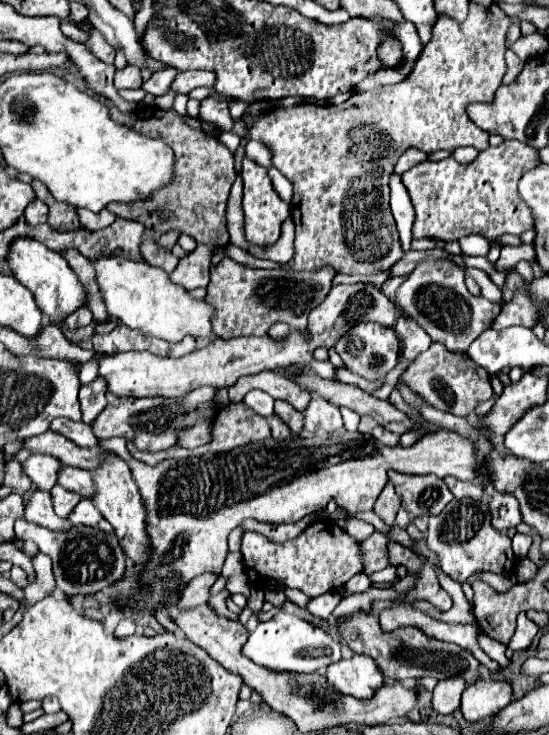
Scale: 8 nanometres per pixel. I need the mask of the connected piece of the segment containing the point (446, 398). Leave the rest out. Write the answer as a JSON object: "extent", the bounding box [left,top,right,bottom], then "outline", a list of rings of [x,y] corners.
{"extent":[400,344,494,416],"outline":[[[432,344],[422,356],[418,356],[408,370],[400,376],[400,380],[422,400],[426,400],[428,406],[438,408],[442,412],[452,412],[456,416],[468,416],[474,412],[474,408],[480,402],[486,402],[494,396],[490,386],[490,374],[474,364],[466,354],[454,354],[442,348],[442,344]]]}

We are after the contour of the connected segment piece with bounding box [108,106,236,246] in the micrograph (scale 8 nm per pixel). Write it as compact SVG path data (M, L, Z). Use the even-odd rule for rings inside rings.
M156 106L152 108L138 108L124 116L122 120L130 128L134 126L138 132L160 138L176 154L176 166L174 166L174 184L170 188L162 188L158 196L152 196L146 200L146 204L132 204L126 208L126 204L110 204L110 212L116 214L116 218L124 220L136 220L144 224L148 230L154 232L170 232L170 230L182 230L184 234L192 236L198 244L228 244L228 230L226 230L226 202L230 188L236 180L234 172L234 156L230 150L212 134L204 132L202 128L188 126L178 112L164 112Z

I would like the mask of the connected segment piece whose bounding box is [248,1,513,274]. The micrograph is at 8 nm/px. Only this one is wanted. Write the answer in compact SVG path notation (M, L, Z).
M470 1L464 22L438 16L432 28L432 38L416 60L412 74L402 84L396 84L396 88L380 86L372 92L354 94L340 106L298 104L284 110L270 109L258 118L256 128L248 132L250 140L262 140L274 148L274 166L294 186L294 270L314 270L330 264L332 268L338 268L340 274L378 274L390 270L402 258L404 252L398 242L398 230L388 208L390 176L394 166L408 148L418 148L426 154L436 150L456 150L462 146L474 146L476 150L488 148L488 134L466 116L466 104L490 102L494 98L494 92L506 74L504 40L512 23L513 19L506 18L498 6L484 8Z

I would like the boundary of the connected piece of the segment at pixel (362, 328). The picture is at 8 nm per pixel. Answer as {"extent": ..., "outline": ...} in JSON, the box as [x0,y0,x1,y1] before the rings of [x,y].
{"extent":[334,322,400,380],"outline":[[[362,322],[362,324],[356,324],[354,328],[350,328],[350,332],[346,336],[342,336],[342,340],[338,340],[334,350],[340,354],[340,358],[348,366],[348,370],[360,374],[366,380],[368,378],[376,380],[376,378],[386,376],[396,366],[398,356],[400,356],[400,340],[398,340],[394,328],[388,328],[388,326],[382,326],[376,322]]]}

